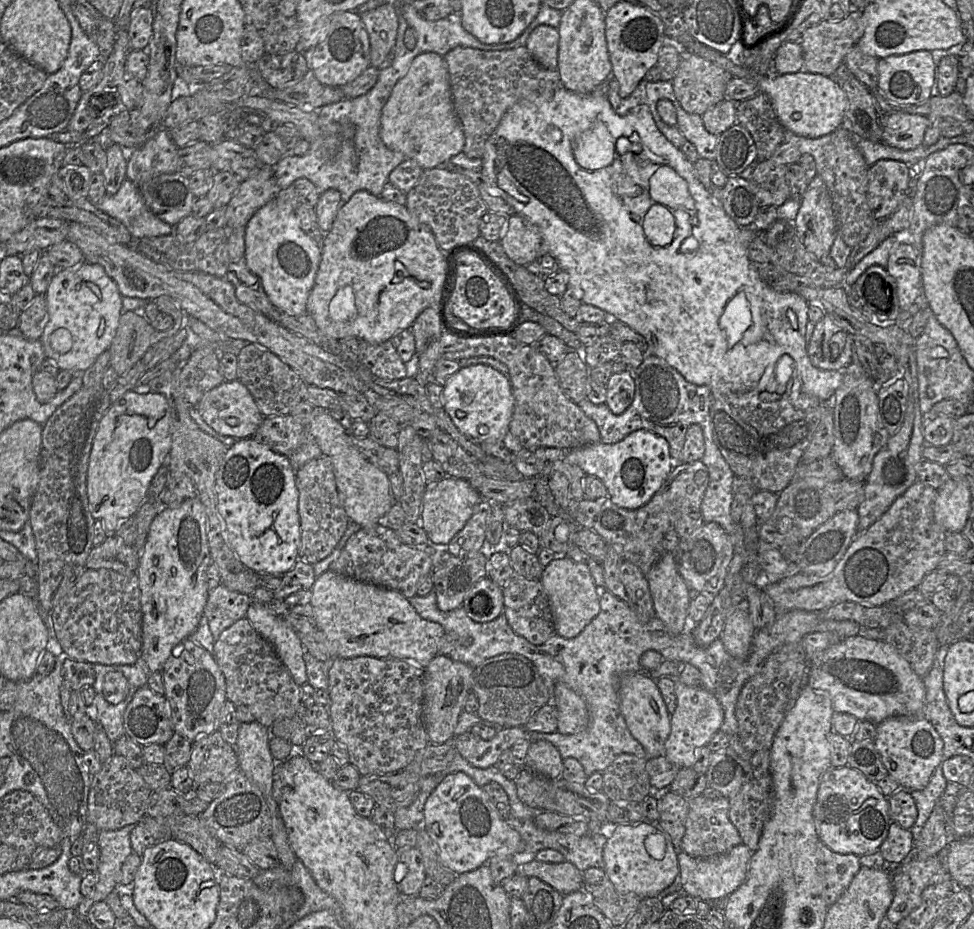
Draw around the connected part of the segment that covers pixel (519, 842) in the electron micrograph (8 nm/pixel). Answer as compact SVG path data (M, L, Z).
M447 775L428 797L423 827L436 844L441 863L456 875L473 871L493 857L514 857L523 850L523 840L498 814L482 787L468 775Z

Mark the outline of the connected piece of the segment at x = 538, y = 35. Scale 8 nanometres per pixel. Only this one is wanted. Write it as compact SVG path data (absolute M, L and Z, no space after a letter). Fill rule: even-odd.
M539 25L530 33L526 45L534 60L547 70L558 66L559 32L558 28Z

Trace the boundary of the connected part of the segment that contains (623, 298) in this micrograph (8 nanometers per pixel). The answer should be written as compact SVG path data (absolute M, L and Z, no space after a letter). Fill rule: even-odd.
M564 86L558 88L549 101L543 102L541 104L534 104L530 101L520 101L513 105L503 116L499 125L488 138L485 143L484 154L482 159L482 169L481 172L485 175L490 183L490 185L495 190L496 194L505 200L509 205L511 205L516 214L525 218L529 223L534 225L539 231L543 240L543 252L547 252L552 255L558 265L559 269L565 271L569 276L569 285L578 288L582 292L582 301L586 304L593 305L604 310L612 319L619 320L633 330L642 334L649 345L649 353L651 355L657 356L665 360L671 367L676 369L688 382L696 385L708 386L714 393L745 393L756 389L759 392L770 392L783 394L787 389L787 384L790 379L789 374L783 374L782 366L780 372L777 373L777 364L779 359L783 355L789 355L794 361L794 367L797 368L799 376L802 383L802 391L806 394L816 396L822 401L826 401L828 398L833 397L835 391L842 385L844 380L844 372L841 370L821 370L812 365L808 352L807 344L805 341L806 326L809 321L808 318L808 302L806 299L801 297L795 292L778 292L772 289L764 281L762 281L754 268L753 264L747 256L748 245L750 241L756 236L757 233L764 233L765 243L773 247L786 235L794 232L799 237L805 248L810 252L817 260L821 257L829 255L830 249L833 245L834 239L837 236L836 232L836 219L833 210L833 203L826 184L821 179L820 176L816 175L810 180L806 191L801 199L800 208L798 210L797 216L792 222L785 222L781 220L776 220L765 232L756 232L754 228L740 227L735 223L735 221L725 212L721 202L716 199L713 195L712 190L707 189L700 182L694 164L690 162L685 154L675 147L657 128L653 116L646 105L638 105L632 108L626 115L618 115L612 108L608 98L604 95L593 95L593 94L579 94L569 91ZM549 126L555 126L559 128L562 132L562 138L559 142L552 140L550 133L548 132ZM634 132L638 133L639 142L642 147L642 152L638 153L640 159L648 159L647 153L652 155L661 156L664 159L664 165L668 165L673 168L679 176L686 180L688 183L688 189L690 195L694 199L695 208L692 210L687 209L669 209L675 218L675 233L674 238L668 246L665 247L655 247L647 240L644 230L643 221L646 213L651 206L657 204L649 196L649 190L645 191L644 188L642 194L638 197L621 197L616 193L616 182L618 176L622 174L622 162L620 160L620 155L616 151L616 142L620 138L630 139ZM744 292L750 303L750 310L752 315L752 324L744 332L741 340L727 340L726 335L719 325L720 317L724 311L727 303L738 293ZM788 309L792 309L798 318L798 327L793 329L790 325L786 312Z

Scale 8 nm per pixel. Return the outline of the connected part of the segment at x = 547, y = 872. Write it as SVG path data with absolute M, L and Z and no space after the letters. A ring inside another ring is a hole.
M535 859L529 862L518 862L515 874L537 877L564 896L583 887L582 871L567 861L558 864Z

